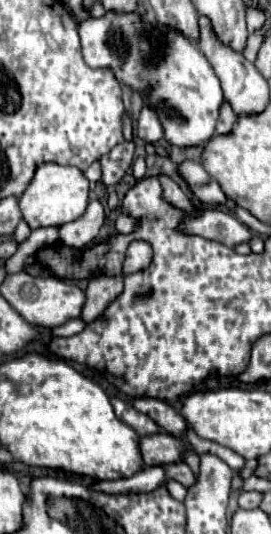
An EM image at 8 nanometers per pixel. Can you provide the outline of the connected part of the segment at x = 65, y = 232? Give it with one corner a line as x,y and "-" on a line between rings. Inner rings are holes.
91,200
87,206
87,212
73,222
67,222
59,228
61,242
65,246
71,246
75,250
83,248
85,242
91,242
97,238
101,226
105,222
105,210
99,200

